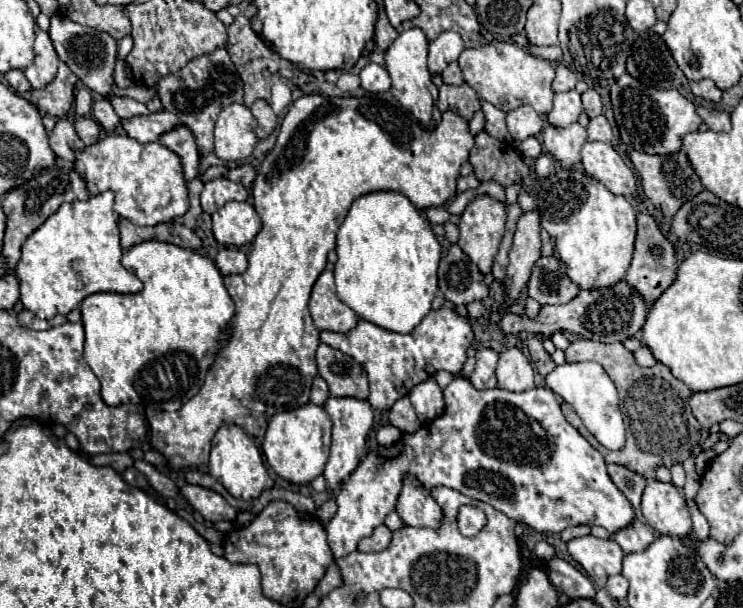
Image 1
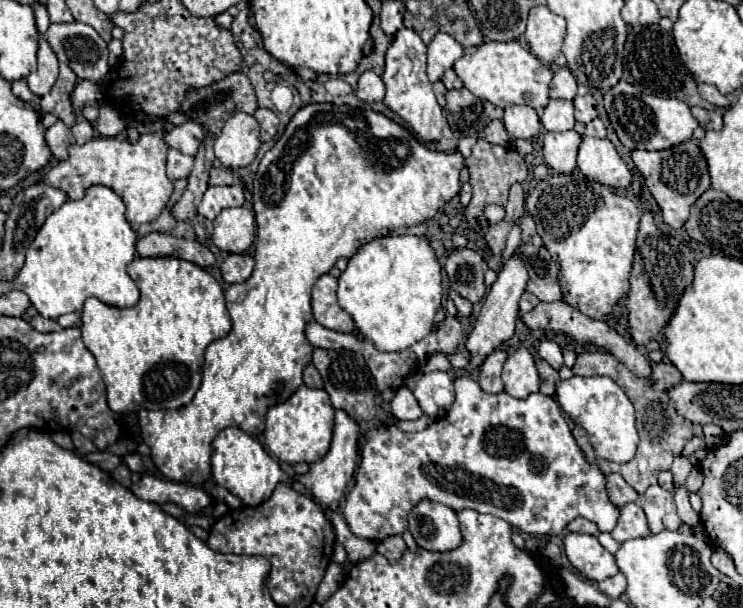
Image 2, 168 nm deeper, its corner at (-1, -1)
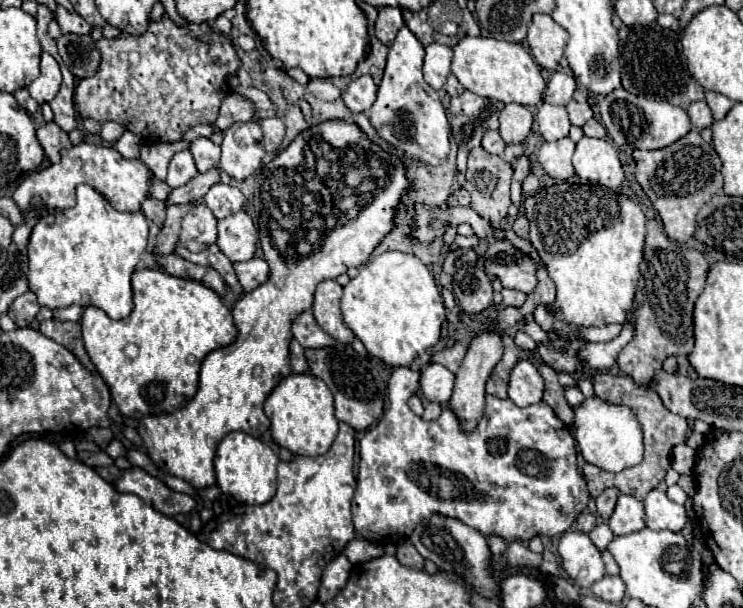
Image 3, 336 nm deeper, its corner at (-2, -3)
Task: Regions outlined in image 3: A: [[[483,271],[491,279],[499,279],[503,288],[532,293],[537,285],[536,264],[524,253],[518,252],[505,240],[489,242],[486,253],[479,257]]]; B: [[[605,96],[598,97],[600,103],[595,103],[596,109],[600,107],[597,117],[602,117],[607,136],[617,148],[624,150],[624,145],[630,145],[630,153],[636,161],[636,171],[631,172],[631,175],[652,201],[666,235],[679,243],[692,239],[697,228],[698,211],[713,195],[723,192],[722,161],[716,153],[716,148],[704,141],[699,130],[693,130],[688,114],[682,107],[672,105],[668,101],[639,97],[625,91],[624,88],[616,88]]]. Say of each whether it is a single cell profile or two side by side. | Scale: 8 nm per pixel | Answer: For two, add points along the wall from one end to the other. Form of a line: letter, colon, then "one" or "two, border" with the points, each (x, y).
A: one
B: two, border (692, 130), (661, 148), (630, 149)

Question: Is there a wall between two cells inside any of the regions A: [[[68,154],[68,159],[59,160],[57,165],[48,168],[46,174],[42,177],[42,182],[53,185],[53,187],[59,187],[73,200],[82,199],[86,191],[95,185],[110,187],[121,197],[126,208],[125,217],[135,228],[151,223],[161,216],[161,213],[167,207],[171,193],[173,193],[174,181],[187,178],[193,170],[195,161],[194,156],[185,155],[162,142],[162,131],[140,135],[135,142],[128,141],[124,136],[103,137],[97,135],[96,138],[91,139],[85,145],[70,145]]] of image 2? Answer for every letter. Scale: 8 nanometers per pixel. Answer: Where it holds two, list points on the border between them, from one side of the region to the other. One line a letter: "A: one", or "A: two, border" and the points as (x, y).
A: two, border (169, 147), (166, 152), (165, 171), (173, 182)

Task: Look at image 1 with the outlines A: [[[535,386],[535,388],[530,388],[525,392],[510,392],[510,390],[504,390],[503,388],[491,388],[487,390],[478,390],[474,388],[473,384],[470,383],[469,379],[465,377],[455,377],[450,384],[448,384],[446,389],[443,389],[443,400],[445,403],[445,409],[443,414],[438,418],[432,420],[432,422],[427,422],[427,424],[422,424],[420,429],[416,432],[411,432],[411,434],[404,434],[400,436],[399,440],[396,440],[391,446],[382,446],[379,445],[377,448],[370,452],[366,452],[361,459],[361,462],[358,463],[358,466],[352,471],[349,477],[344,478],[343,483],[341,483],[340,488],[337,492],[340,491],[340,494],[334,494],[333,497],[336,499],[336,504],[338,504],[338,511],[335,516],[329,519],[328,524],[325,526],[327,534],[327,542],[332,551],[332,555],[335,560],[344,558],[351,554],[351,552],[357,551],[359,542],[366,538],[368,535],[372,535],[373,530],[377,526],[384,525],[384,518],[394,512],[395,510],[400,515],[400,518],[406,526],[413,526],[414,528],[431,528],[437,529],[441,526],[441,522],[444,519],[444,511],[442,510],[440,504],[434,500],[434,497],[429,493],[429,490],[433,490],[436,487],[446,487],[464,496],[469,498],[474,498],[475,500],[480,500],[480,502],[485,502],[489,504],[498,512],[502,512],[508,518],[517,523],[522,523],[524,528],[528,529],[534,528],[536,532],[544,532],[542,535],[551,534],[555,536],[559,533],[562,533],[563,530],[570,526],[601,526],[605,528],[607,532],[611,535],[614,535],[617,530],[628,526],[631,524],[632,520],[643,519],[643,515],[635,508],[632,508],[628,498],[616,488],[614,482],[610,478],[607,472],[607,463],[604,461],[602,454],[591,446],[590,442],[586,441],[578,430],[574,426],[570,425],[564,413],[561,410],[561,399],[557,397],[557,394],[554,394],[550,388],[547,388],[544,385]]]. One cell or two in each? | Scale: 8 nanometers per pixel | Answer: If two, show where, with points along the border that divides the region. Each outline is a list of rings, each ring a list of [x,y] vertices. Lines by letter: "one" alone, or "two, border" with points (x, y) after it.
A: two, border (428, 492), (414, 477), (406, 477), (402, 481), (400, 493), (395, 504), (396, 509)

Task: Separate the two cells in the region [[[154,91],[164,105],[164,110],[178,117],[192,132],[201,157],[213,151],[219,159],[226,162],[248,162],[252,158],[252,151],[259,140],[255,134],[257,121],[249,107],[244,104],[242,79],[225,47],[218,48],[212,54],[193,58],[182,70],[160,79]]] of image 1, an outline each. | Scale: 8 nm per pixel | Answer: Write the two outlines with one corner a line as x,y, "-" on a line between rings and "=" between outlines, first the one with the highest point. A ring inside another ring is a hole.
220,47
212,54
193,58
182,70
163,77
154,91
164,110
174,114
192,132
201,157
214,151
214,130
218,115
229,104
244,104
244,87
234,63
=
229,104
221,110
215,123
214,154
222,161
248,162
250,160
258,137
255,134
256,118
245,104

